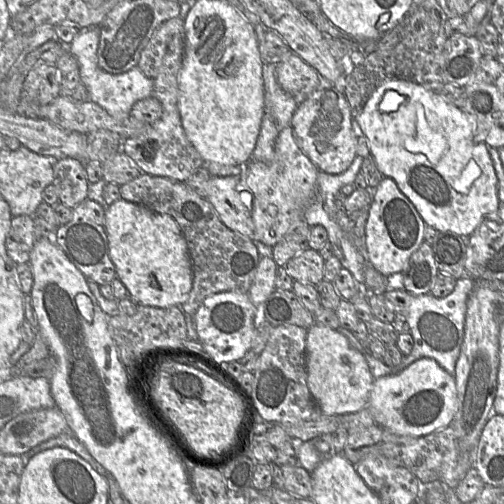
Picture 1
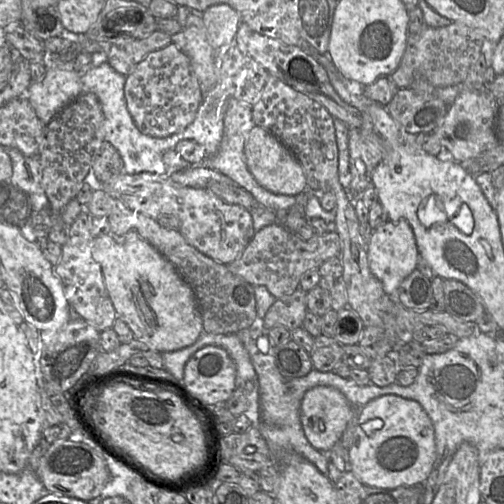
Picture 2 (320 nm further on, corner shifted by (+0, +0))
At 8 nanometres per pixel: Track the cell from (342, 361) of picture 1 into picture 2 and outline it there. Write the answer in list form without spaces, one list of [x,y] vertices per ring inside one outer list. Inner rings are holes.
[[[331,386],[309,389],[301,399],[300,421],[309,443],[328,451],[340,441],[354,407],[343,393]]]

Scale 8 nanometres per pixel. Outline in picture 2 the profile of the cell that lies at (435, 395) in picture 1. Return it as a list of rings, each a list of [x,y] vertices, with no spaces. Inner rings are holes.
[[[386,394],[357,408],[357,420],[353,443],[348,450],[348,469],[364,485],[393,489],[401,486],[423,485],[433,469],[436,459],[435,434],[432,421],[422,406],[415,400],[395,394]],[[372,419],[381,419],[382,426],[367,435],[363,425]]]

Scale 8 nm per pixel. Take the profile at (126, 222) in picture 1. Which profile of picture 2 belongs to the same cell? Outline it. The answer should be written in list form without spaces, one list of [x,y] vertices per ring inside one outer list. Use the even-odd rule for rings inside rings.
[[[136,232],[122,236],[109,233],[94,238],[91,246],[93,259],[100,265],[104,284],[116,312],[134,338],[160,353],[176,351],[193,344],[203,332],[202,316],[192,288],[176,271],[175,267],[149,242]]]

